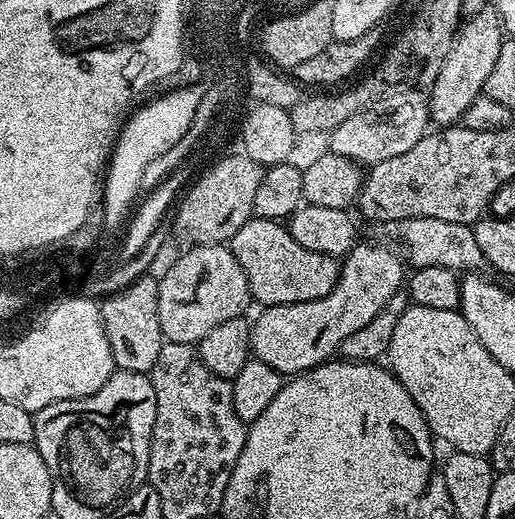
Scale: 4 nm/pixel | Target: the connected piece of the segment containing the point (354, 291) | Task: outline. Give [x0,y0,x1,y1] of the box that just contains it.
[251,241,406,375]

